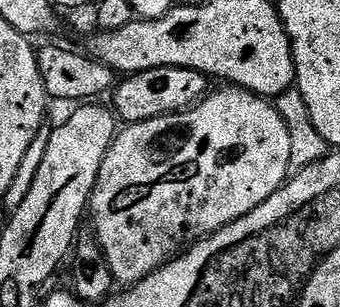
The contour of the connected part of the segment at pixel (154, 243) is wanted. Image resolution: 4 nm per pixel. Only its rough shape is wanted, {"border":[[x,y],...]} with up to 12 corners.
{"border":[[242,87],[128,124],[93,186],[118,284],[263,205],[291,133]]}

